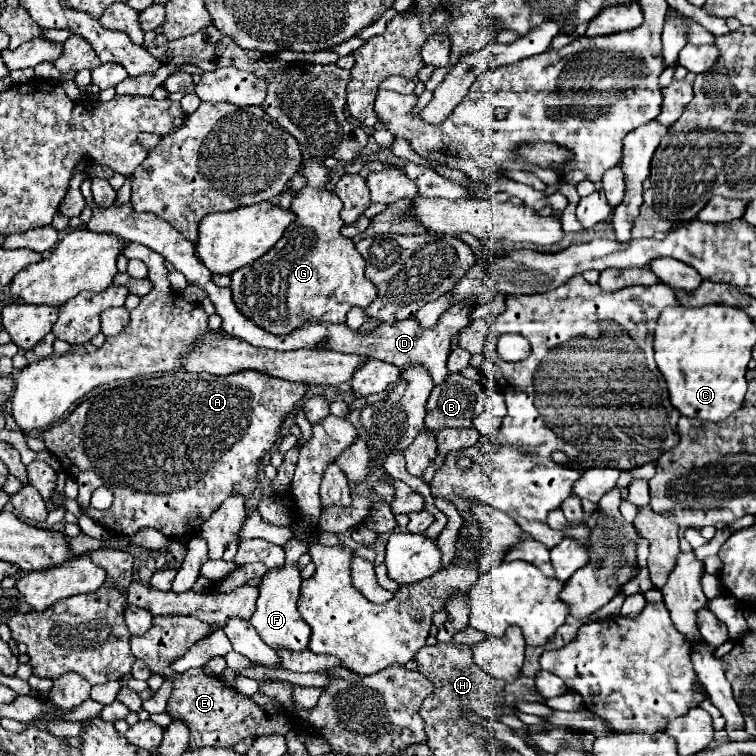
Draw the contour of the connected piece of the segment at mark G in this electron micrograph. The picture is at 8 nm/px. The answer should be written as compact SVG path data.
M304 160L300 174L306 178L306 186L294 196L290 206L290 210L296 214L296 220L286 228L284 236L264 256L260 256L252 264L246 264L244 268L238 268L230 276L230 290L238 310L254 324L272 334L290 334L296 326L310 320L340 324L346 320L346 312L352 306L366 308L376 298L374 284L364 276L364 258L356 250L354 242L340 234L340 228L344 226L340 218L342 200L326 188L326 184L330 182L330 170L318 160Z

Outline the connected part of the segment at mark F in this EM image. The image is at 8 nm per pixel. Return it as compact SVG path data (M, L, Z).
M288 540L284 546L286 562L280 568L270 568L258 584L260 596L256 602L256 612L252 614L250 622L260 634L260 638L272 646L272 648L288 648L288 650L304 650L310 642L310 626L306 620L300 616L296 602L300 596L300 582L302 582L302 572L298 568L300 556L306 552L306 546L296 540Z

